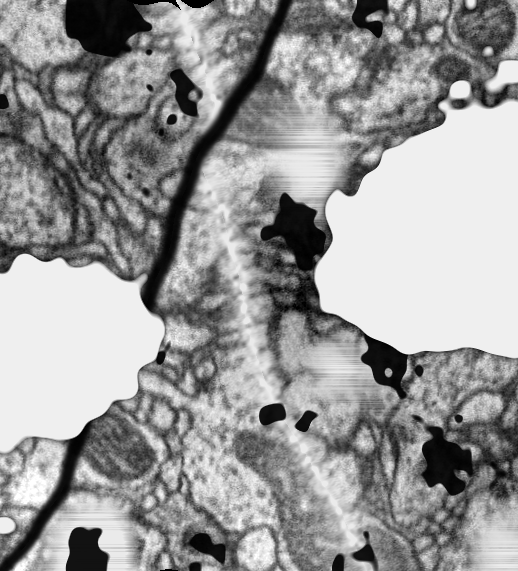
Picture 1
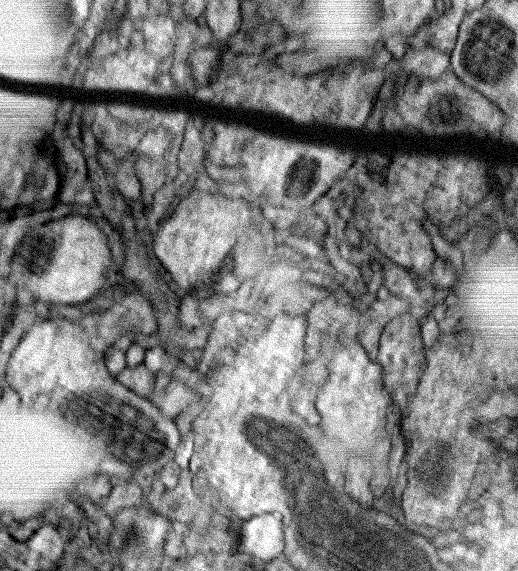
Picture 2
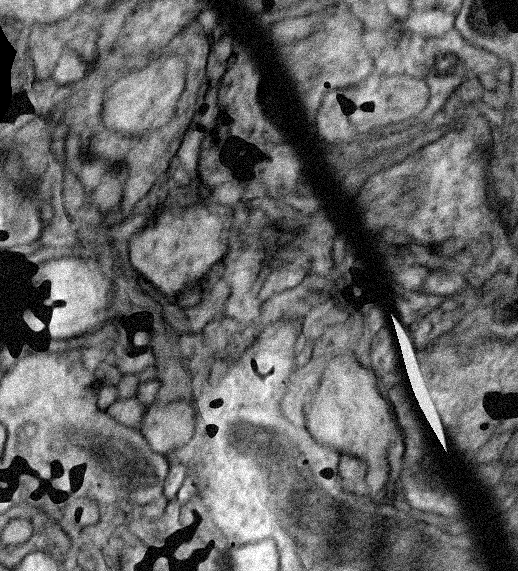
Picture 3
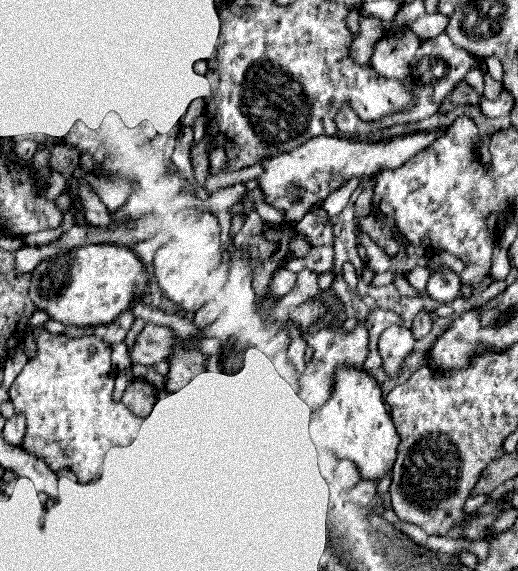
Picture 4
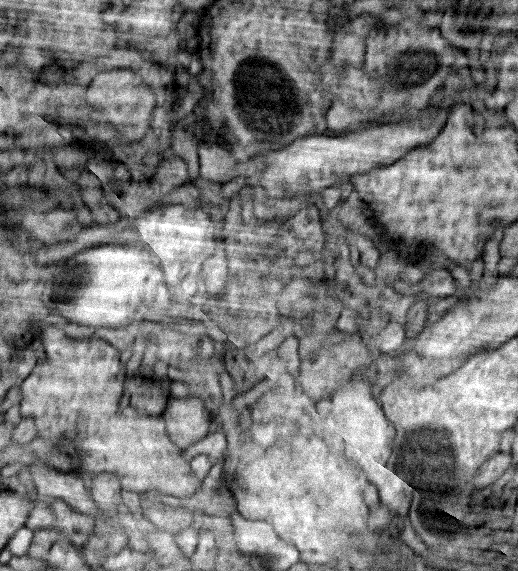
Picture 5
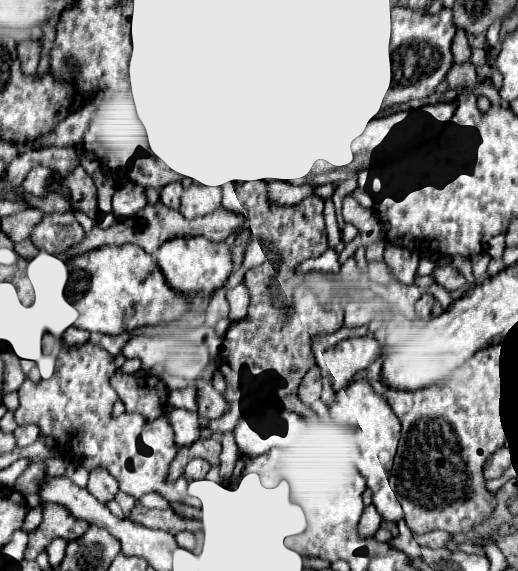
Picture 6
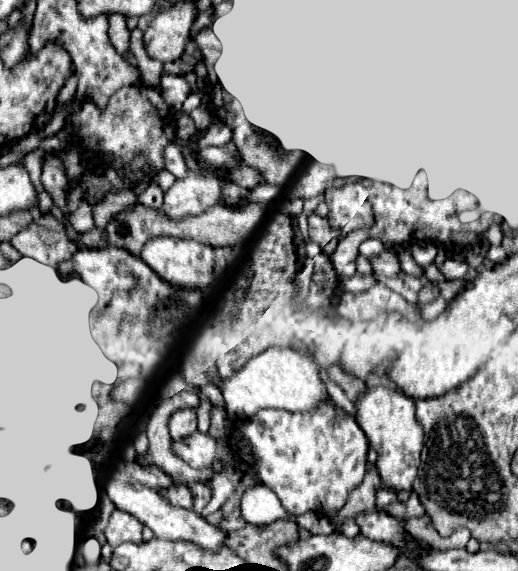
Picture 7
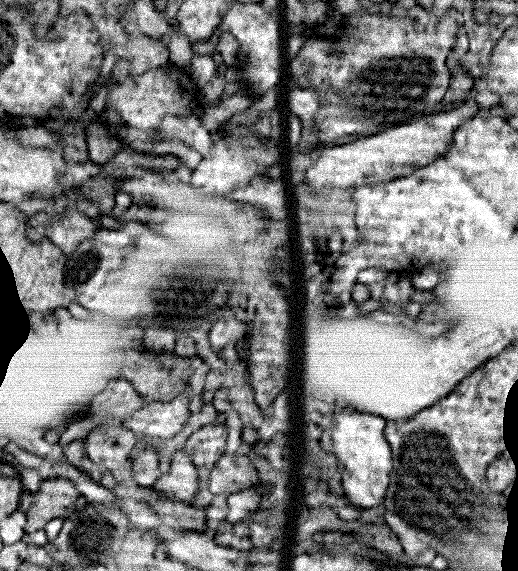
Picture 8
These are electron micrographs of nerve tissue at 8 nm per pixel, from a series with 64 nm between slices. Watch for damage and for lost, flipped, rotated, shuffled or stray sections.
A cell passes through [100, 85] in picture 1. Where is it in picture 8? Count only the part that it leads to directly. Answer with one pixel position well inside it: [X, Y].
[201, 15]

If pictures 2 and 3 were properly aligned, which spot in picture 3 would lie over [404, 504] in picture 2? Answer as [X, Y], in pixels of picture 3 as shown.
[409, 495]

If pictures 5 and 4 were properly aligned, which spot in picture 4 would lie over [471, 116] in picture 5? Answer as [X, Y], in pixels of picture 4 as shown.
[480, 119]

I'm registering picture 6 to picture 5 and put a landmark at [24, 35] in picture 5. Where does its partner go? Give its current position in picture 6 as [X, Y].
[47, 66]

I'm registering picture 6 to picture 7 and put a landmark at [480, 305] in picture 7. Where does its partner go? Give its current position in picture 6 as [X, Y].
[478, 309]

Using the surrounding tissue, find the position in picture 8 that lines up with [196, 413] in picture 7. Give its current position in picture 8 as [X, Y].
[224, 441]

